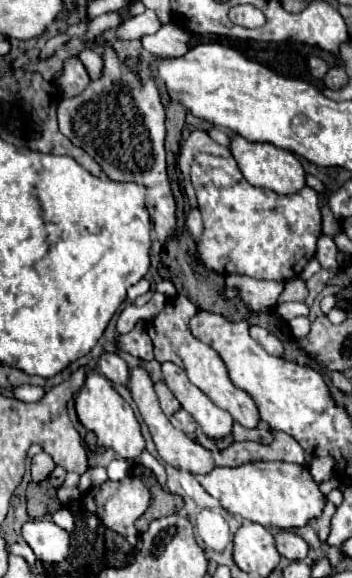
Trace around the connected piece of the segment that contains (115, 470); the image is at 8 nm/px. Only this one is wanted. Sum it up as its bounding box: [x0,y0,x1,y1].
[108,458,134,480]

